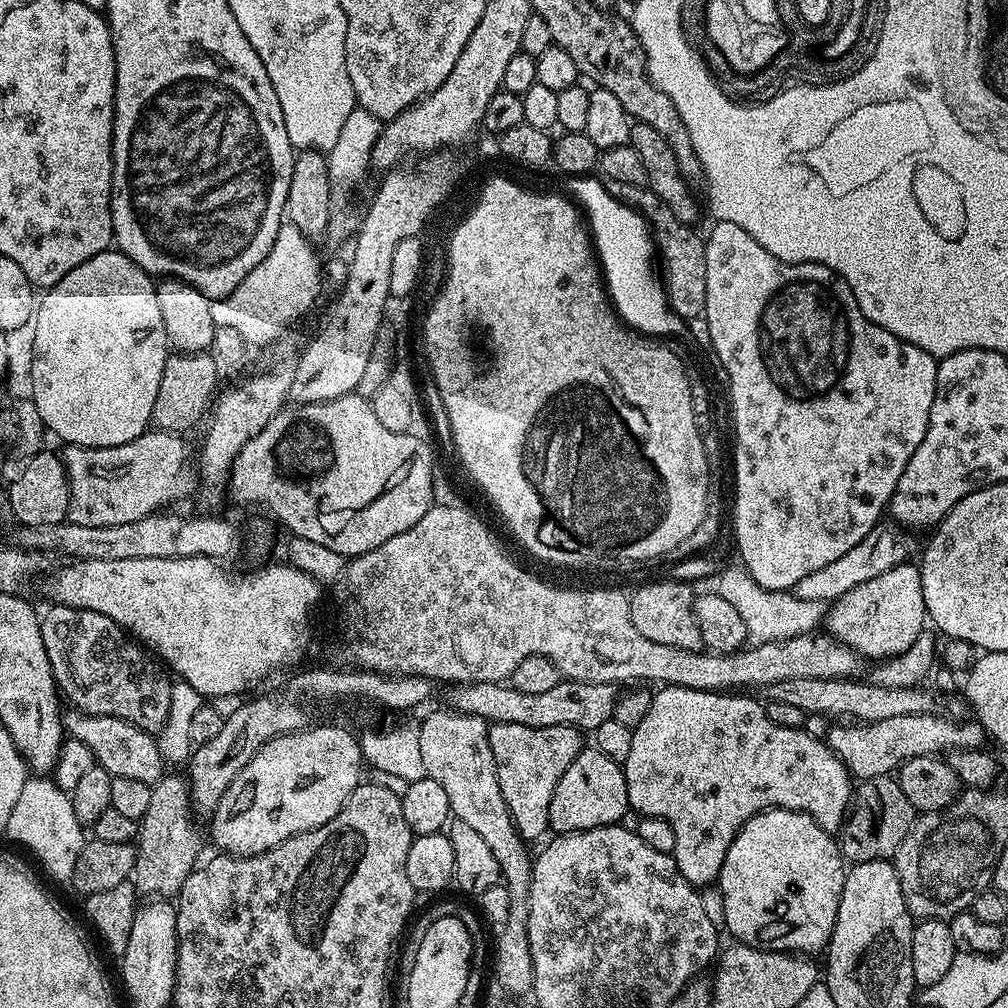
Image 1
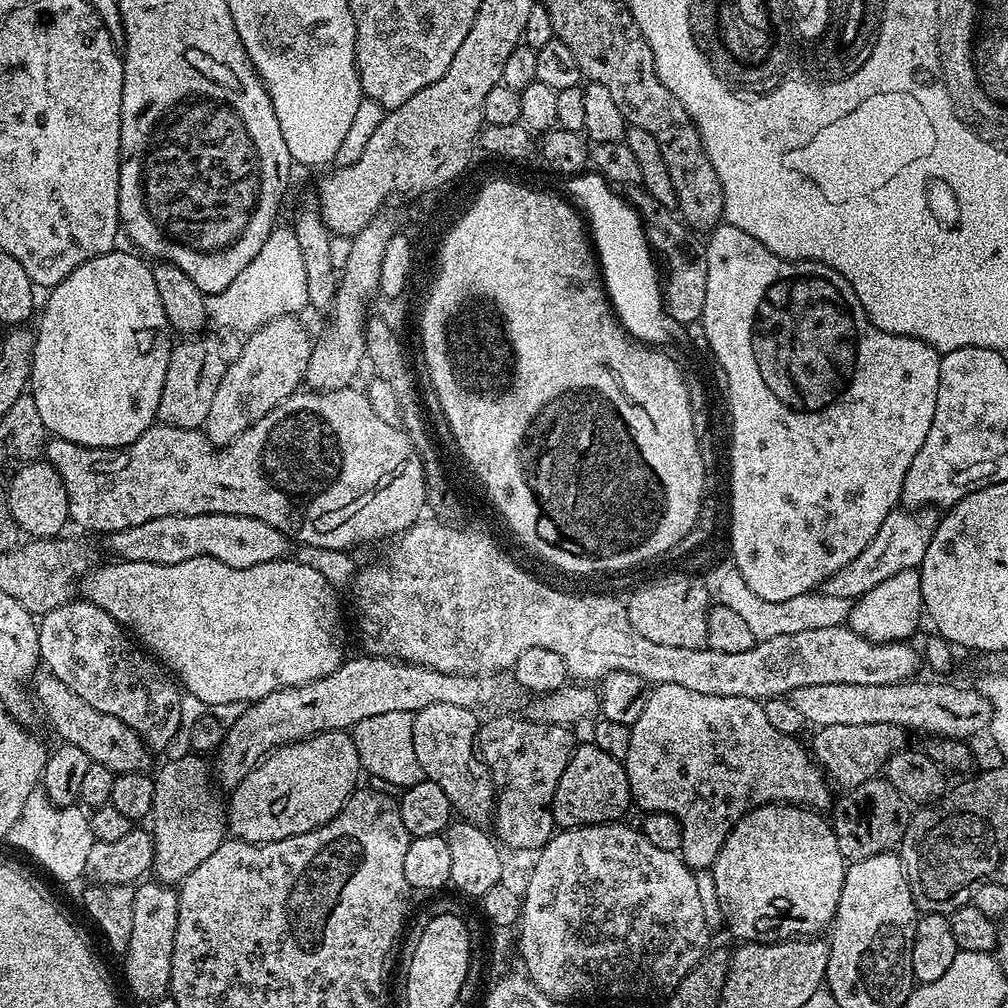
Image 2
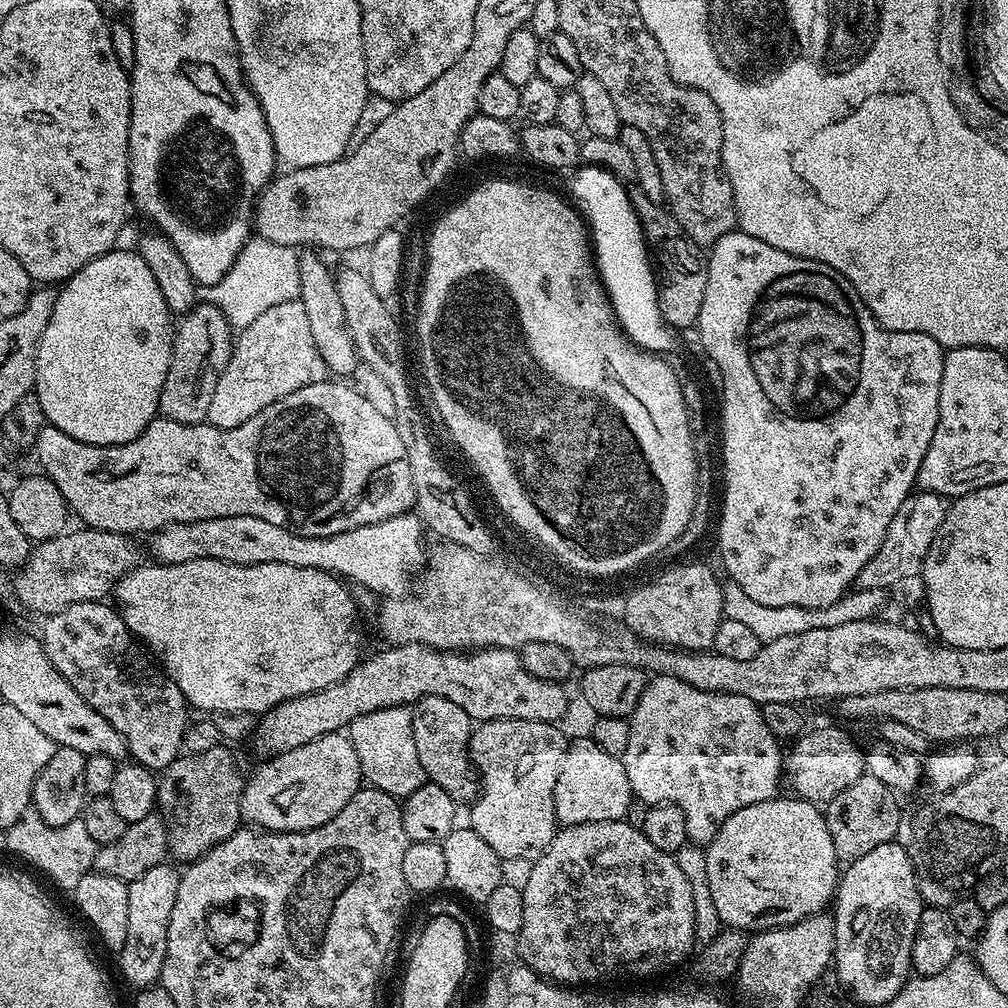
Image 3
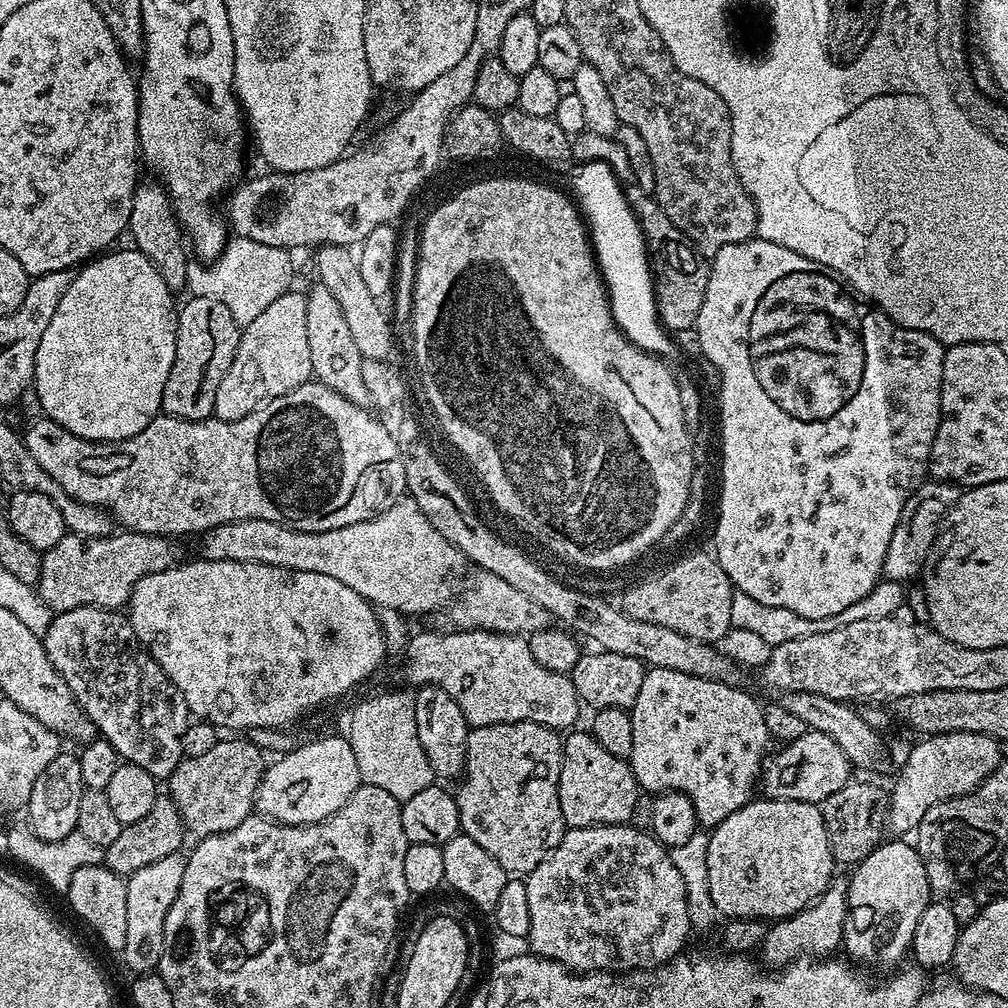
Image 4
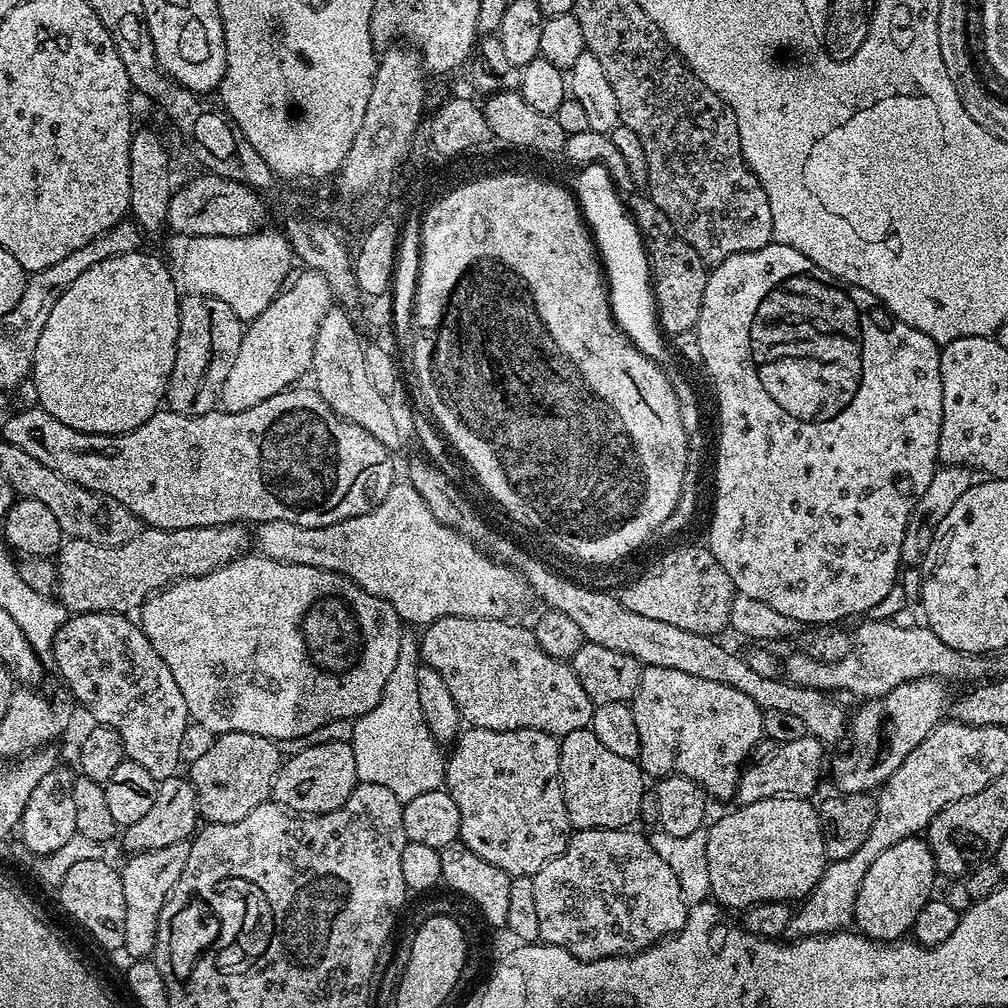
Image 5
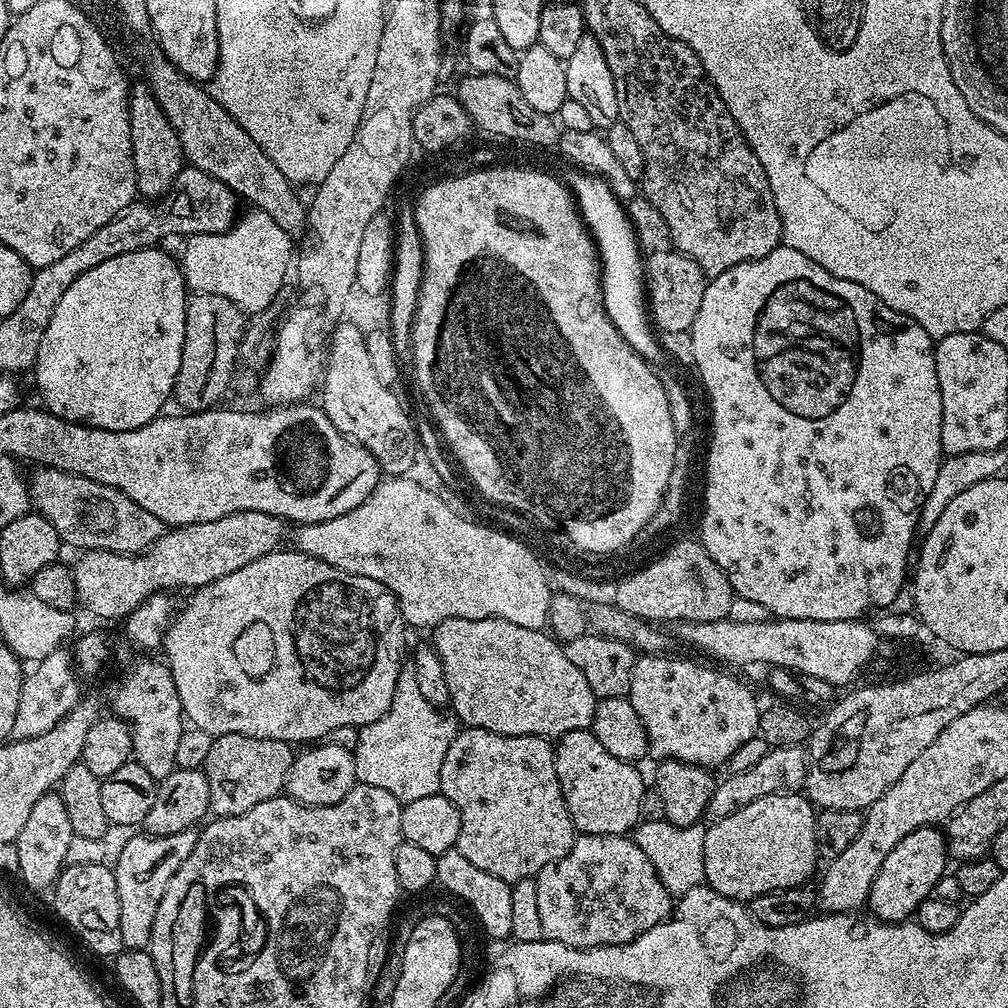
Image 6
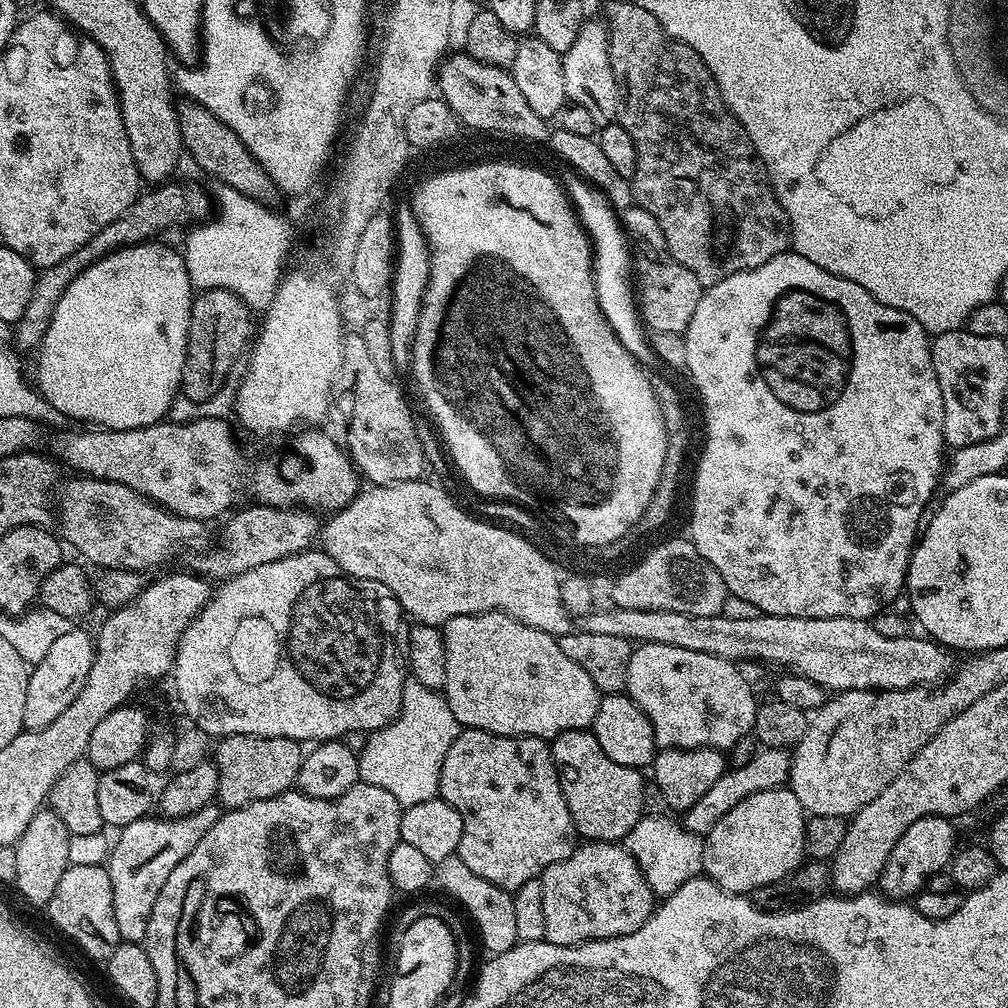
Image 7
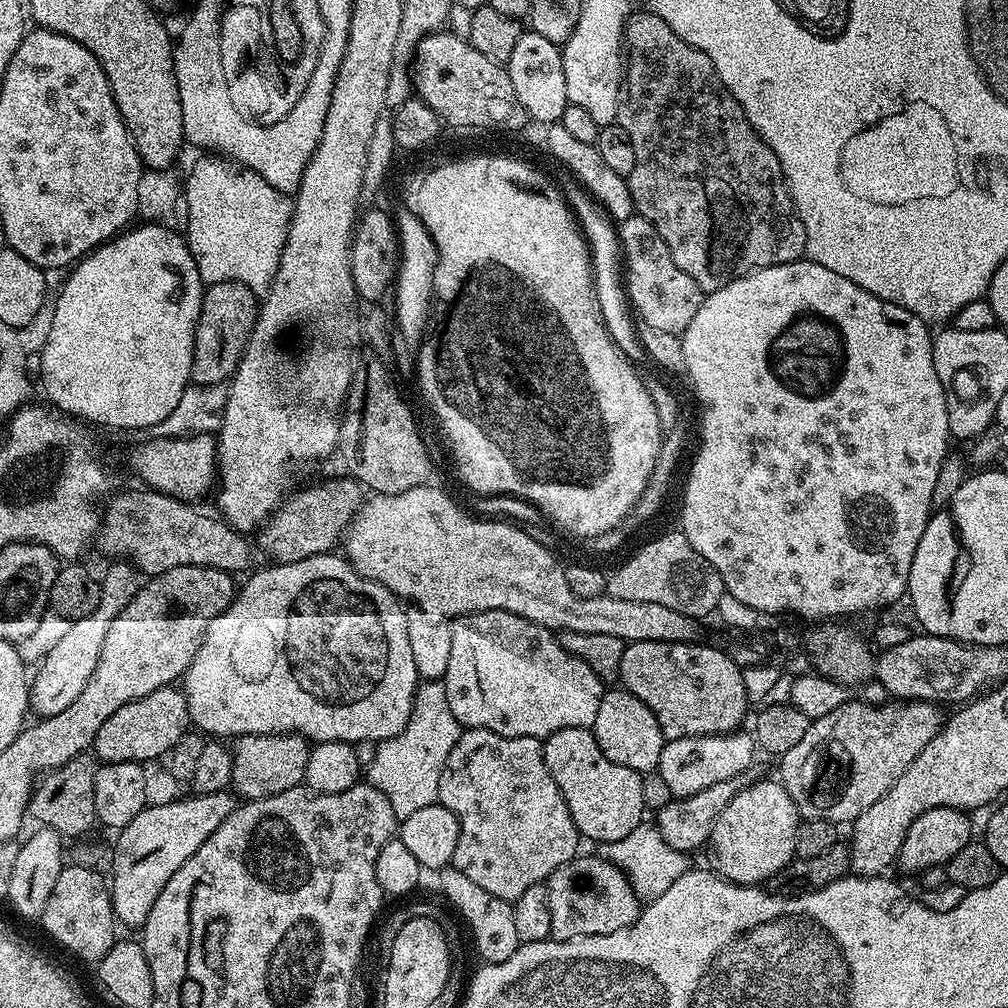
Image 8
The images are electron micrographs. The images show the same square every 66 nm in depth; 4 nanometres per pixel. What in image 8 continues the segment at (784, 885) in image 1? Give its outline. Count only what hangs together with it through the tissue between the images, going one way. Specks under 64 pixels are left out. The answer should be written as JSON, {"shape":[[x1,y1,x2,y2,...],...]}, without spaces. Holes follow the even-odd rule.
{"shape":[[757,779,734,794,730,806,726,806,712,824,706,848,712,851,715,871,735,884,763,885,796,856,794,834,801,819,794,798,786,794,779,779]]}

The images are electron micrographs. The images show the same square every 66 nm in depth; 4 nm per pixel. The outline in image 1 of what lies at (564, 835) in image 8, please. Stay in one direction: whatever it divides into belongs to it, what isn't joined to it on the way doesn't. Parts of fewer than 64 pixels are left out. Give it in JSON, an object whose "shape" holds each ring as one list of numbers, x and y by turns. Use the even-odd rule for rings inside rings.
{"shape":[[493,724,489,727,488,741,496,759,498,786,502,786,502,798,506,798,512,820,525,841,533,842,549,831,550,798,554,798,554,786,558,786,558,778,566,774,570,762,574,762,580,752,580,739,580,729,570,726,535,728,521,724]]}

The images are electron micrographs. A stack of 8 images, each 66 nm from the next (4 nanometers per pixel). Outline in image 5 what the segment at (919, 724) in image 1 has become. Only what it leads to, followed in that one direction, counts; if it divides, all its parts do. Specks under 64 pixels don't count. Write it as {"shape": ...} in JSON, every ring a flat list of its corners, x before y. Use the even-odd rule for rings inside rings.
{"shape":[[804,735,798,742,786,742,775,749,776,753,768,761,760,760,757,764,749,763,741,771,740,780,736,783,734,797,737,805,753,804,771,796,811,797,812,791,820,784,820,775,825,775,825,745,815,736]]}

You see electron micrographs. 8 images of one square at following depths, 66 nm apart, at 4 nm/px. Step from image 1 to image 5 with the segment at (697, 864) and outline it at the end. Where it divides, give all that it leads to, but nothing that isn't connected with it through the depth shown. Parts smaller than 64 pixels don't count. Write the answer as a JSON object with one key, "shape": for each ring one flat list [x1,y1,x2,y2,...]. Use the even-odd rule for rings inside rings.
{"shape":[[647,666,640,673,638,690,632,695,630,703,634,722,638,726,638,763,649,777,685,776,699,784,713,801,731,801,735,797,736,783,749,759,747,756,755,750,759,740,765,739,763,711,754,701,746,698,742,690,734,690,734,686,726,686,722,682,706,682,706,678,682,674,682,670]]}

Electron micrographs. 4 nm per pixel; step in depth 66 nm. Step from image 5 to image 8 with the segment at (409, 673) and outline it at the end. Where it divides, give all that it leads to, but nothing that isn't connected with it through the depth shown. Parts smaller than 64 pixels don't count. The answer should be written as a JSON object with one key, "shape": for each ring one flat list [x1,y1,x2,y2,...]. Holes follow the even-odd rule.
{"shape":[[426,680,416,686,412,713,406,726,394,738,386,738,376,745,374,760,366,768,367,783,373,784,390,802,397,821,410,818,418,810,438,801,438,778,454,742,458,742,462,726,446,702,443,680]]}

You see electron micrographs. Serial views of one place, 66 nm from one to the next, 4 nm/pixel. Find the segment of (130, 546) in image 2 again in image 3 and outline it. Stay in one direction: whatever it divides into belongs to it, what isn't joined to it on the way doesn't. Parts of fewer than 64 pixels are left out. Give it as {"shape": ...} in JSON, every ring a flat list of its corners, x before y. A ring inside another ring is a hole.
{"shape":[[413,514,395,516,370,526,358,526,333,536,303,536,274,526,262,518,249,516,231,516,230,518,206,518,202,522,178,522,167,524,165,528,151,533,147,537,151,559,162,564,181,564,195,560,221,560,227,564,281,564,282,566,302,566,331,572,353,585,361,584,372,592,381,592,384,598,399,598,413,587,412,575,421,571,426,560,426,542,419,536,417,519]]}

